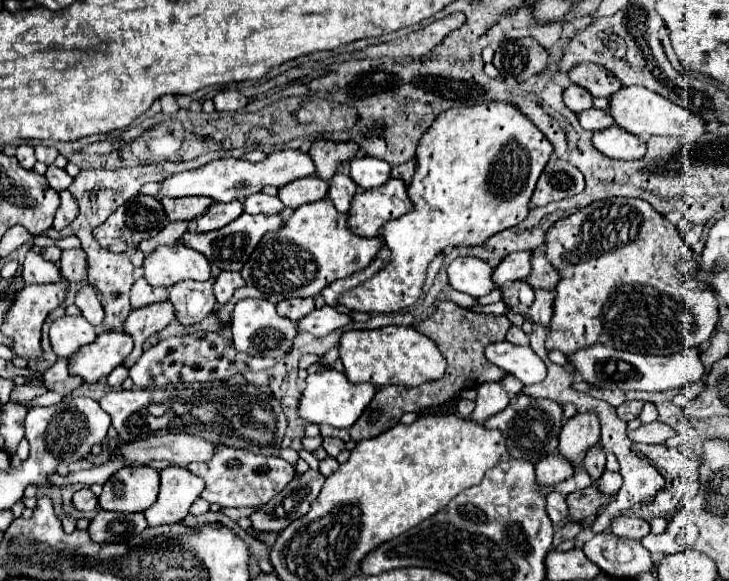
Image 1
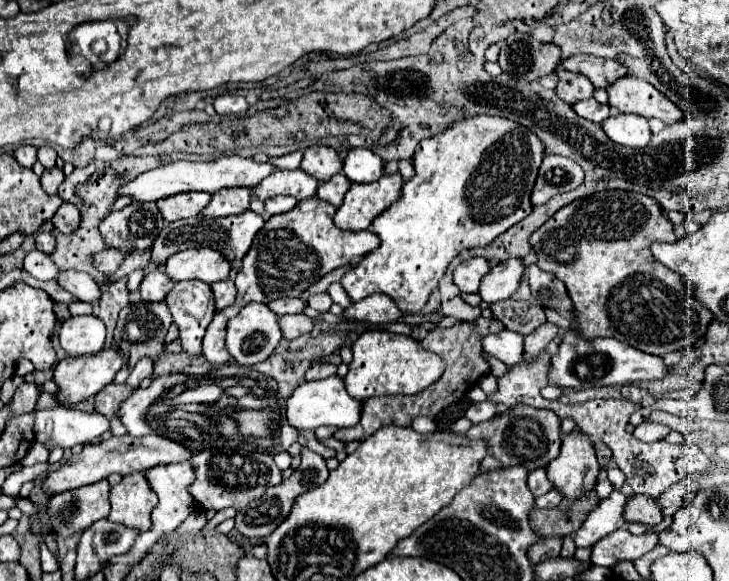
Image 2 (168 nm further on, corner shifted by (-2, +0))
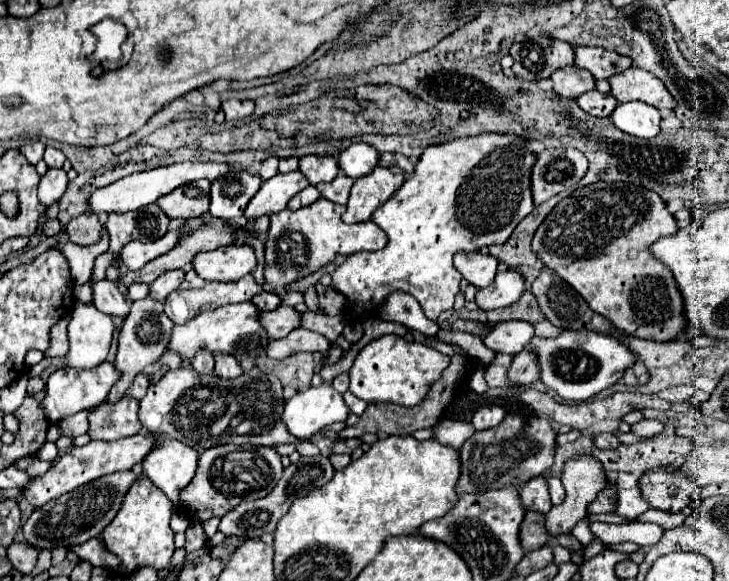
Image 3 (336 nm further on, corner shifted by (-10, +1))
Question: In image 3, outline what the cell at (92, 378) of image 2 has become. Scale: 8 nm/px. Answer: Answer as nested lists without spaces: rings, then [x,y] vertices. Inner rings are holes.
[[[103,362],[95,370],[71,370],[71,368],[63,366],[49,376],[47,386],[45,386],[45,398],[41,400],[41,408],[43,408],[45,416],[49,418],[49,422],[55,424],[65,416],[99,406],[107,398],[111,386],[117,380],[119,380],[119,372],[115,370],[115,366],[111,362]]]

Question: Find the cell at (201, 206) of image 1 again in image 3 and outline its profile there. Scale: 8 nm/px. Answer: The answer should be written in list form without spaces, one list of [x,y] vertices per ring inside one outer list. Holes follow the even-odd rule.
[[[201,178],[187,186],[175,188],[171,194],[165,194],[163,198],[159,198],[157,204],[163,208],[163,212],[169,218],[189,220],[207,212],[209,188],[211,188],[211,182]]]

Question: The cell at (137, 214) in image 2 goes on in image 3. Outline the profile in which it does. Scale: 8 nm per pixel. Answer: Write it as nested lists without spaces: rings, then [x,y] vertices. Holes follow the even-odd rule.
[[[149,204],[125,214],[109,214],[105,228],[109,232],[110,246],[107,252],[95,259],[91,280],[96,282],[106,278],[107,267],[127,242],[153,242],[167,232],[167,226],[169,218],[157,204]]]

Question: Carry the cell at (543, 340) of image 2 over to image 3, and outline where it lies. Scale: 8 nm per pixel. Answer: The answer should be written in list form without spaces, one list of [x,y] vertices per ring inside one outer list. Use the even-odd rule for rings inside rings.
[[[523,350],[513,356],[507,378],[513,384],[529,386],[529,384],[537,382],[537,368],[539,366],[535,366],[535,358],[531,358],[531,350]]]

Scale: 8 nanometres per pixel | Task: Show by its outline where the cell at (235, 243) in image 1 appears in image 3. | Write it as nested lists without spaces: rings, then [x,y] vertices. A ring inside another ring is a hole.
[[[191,218],[187,220],[187,230],[183,230],[183,242],[179,242],[179,246],[175,246],[175,250],[169,250],[167,254],[163,254],[163,258],[155,258],[155,262],[149,262],[145,268],[141,270],[123,270],[121,276],[119,276],[119,282],[123,286],[131,286],[135,282],[141,282],[141,284],[153,284],[161,274],[169,272],[169,270],[177,270],[177,268],[183,268],[187,264],[193,262],[193,256],[197,256],[199,252],[207,252],[207,250],[215,250],[217,246],[227,246],[227,244],[235,244],[235,238],[229,230],[223,230],[223,220],[213,220],[213,222],[207,222],[205,218]]]

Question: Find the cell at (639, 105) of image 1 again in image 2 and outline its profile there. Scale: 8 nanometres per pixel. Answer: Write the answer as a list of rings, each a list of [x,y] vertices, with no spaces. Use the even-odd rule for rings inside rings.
[[[627,75],[623,79],[617,79],[607,89],[607,93],[609,107],[615,107],[619,113],[643,115],[645,119],[657,117],[665,125],[673,125],[685,119],[685,113],[645,79]]]

